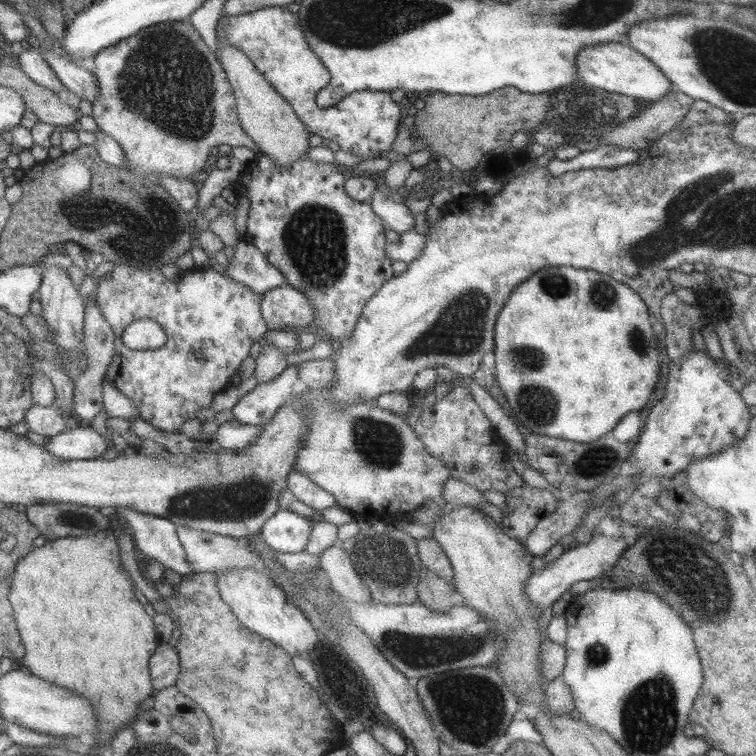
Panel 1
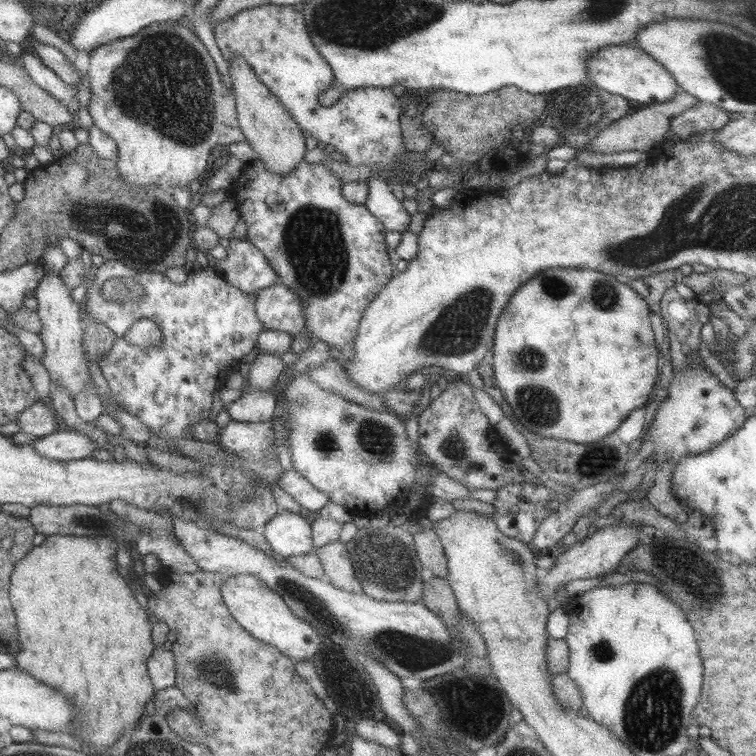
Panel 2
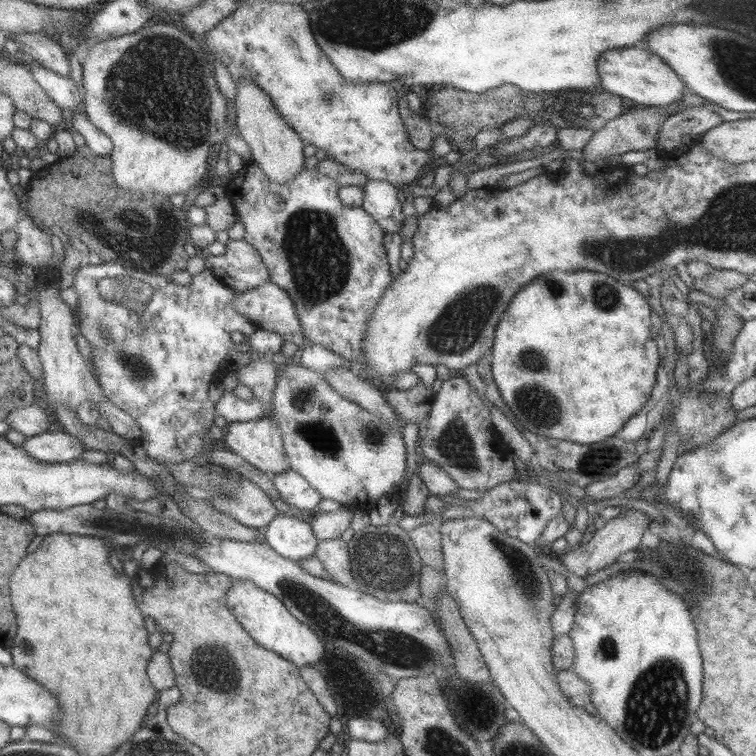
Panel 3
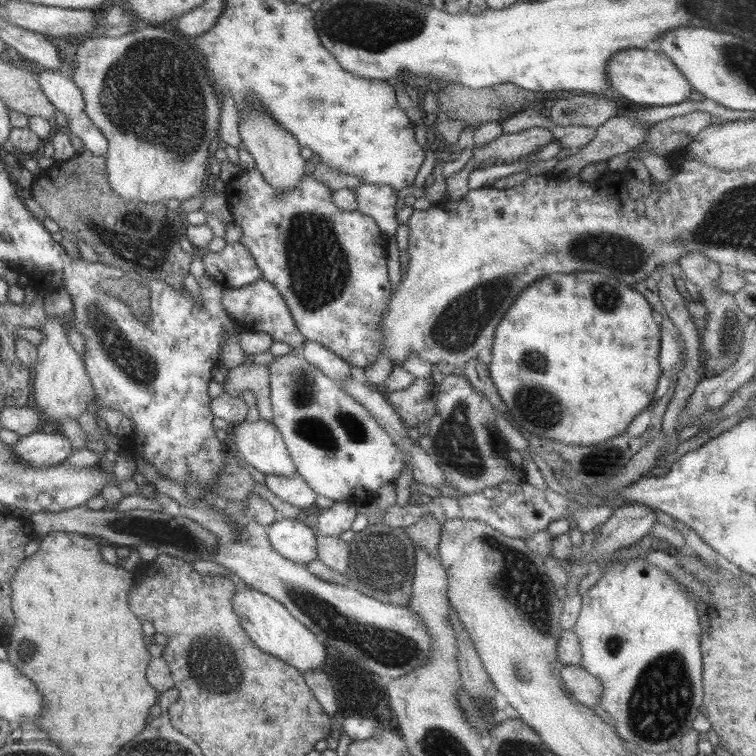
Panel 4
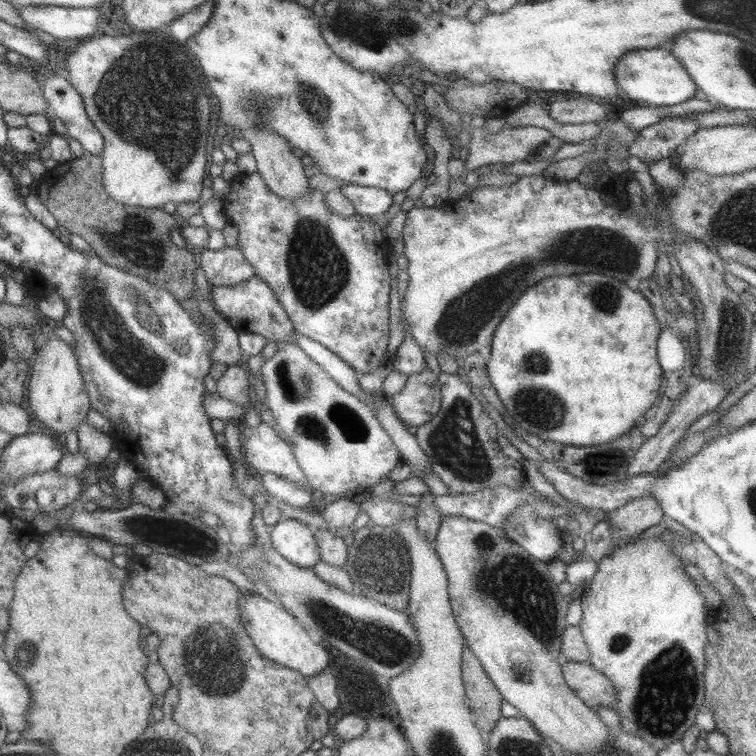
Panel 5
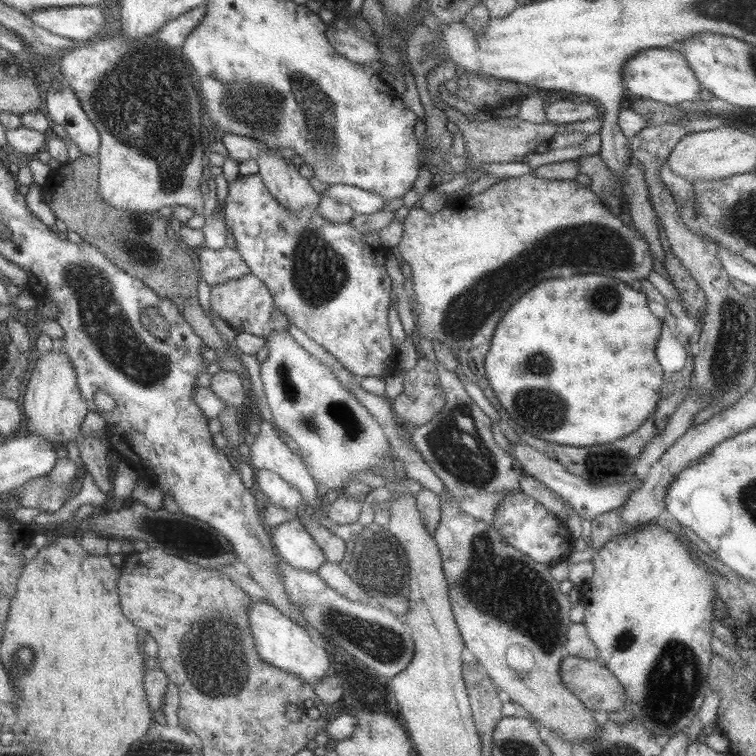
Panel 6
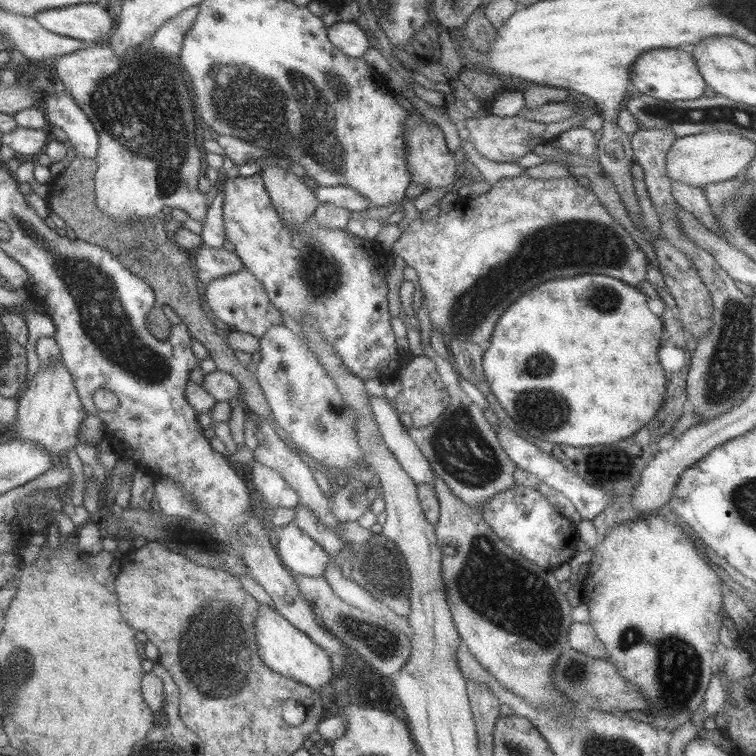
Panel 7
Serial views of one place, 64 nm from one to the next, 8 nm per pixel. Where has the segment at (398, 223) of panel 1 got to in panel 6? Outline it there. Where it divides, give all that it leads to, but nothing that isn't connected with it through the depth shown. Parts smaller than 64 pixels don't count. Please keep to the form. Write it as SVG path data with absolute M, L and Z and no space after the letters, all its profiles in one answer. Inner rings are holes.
M345 184L329 185L327 190L320 193L320 196L331 197L339 204L346 204L356 214L379 212L382 207L387 206L387 200L383 200L379 195Z

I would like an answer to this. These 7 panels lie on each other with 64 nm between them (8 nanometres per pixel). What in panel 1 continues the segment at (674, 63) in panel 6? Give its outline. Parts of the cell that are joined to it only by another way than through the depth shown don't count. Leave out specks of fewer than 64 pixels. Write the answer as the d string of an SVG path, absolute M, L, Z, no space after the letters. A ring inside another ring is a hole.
M613 40L582 48L577 53L576 71L577 80L583 82L584 86L591 85L596 89L623 94L637 101L659 100L670 90L670 82L659 68L624 41Z

